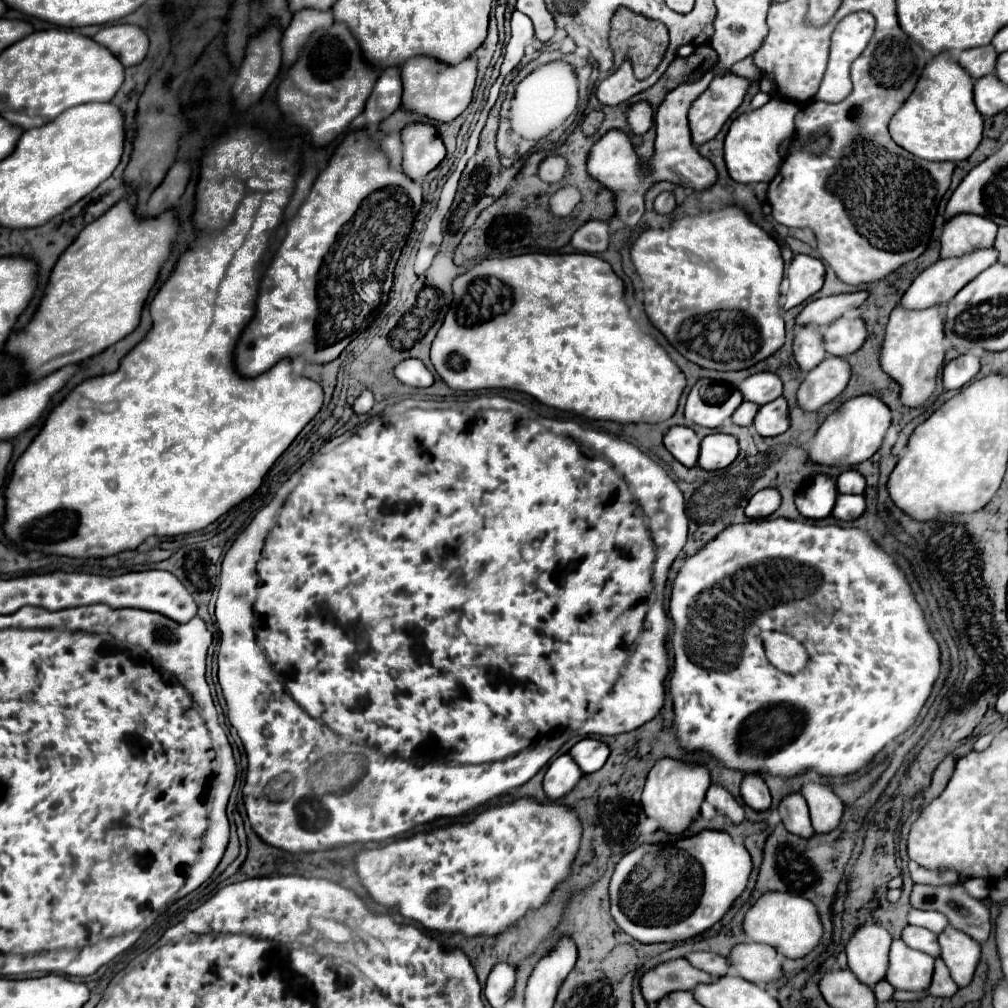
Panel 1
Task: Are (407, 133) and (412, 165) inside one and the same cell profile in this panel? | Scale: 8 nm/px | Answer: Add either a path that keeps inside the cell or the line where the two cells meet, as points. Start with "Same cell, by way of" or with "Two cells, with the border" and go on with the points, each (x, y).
Same cell, by way of (412, 145)

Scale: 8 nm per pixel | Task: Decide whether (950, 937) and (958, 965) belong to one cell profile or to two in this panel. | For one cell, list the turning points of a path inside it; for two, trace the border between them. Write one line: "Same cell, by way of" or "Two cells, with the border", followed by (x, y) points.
Same cell, by way of (962, 954)

